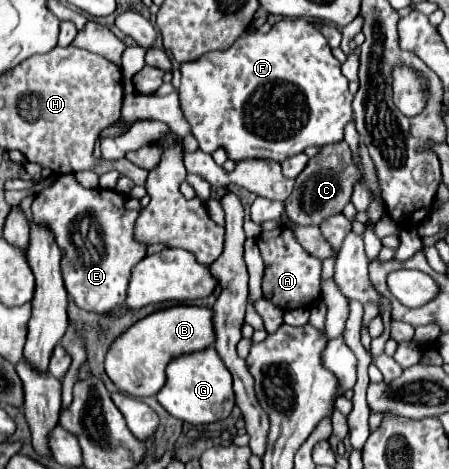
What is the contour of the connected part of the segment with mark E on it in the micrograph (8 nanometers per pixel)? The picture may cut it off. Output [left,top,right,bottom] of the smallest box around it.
[32,174,146,314]

